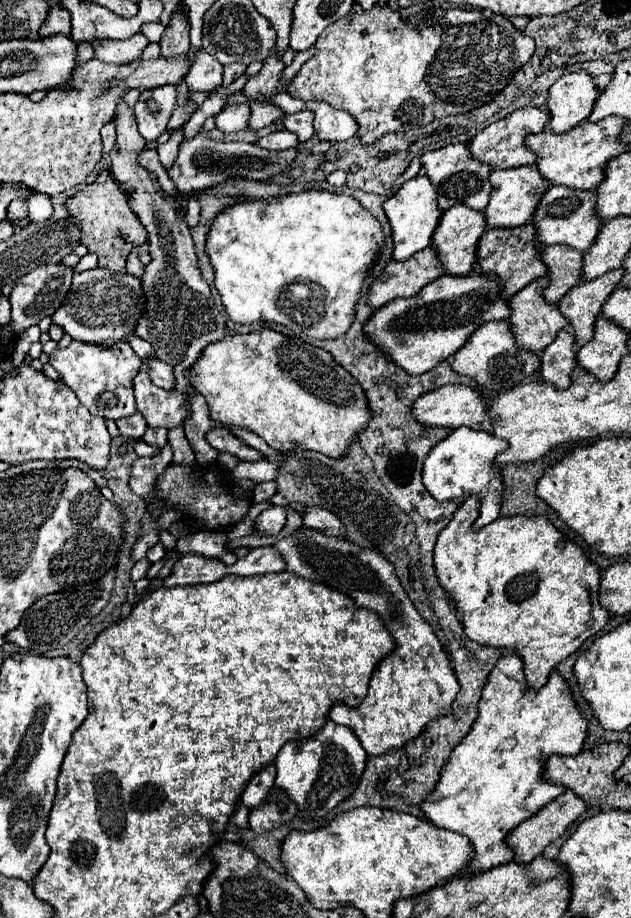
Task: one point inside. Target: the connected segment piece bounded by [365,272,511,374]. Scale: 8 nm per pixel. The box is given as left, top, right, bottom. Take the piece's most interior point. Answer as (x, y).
(417, 333)

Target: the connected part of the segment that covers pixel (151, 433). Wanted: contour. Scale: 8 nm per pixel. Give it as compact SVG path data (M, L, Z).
M147 428L143 440L155 448L163 448L167 444L167 430L165 428Z

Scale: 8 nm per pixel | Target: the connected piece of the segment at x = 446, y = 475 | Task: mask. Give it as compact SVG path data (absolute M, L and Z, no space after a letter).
M467 426L455 428L445 440L441 440L429 452L425 466L423 466L423 484L431 492L431 496L437 498L439 502L463 500L471 494L477 494L481 500L481 506L479 506L479 518L475 522L475 530L479 530L499 518L505 484L501 478L501 466L495 462L495 458L499 452L507 448L509 444L505 440L489 432L473 430Z

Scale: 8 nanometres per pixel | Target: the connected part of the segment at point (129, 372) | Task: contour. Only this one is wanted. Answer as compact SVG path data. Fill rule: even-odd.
M71 342L67 348L57 348L49 356L49 364L63 376L63 382L77 394L79 402L91 414L119 420L135 412L133 376L137 374L141 358L137 358L129 344L125 344L125 348L113 348L113 352L103 352L103 348Z

